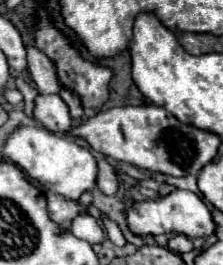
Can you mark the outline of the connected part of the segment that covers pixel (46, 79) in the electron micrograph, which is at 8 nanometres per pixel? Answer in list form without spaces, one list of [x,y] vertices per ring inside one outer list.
[[[28,48],[28,72],[36,82],[38,94],[60,92],[60,82],[58,82],[54,64],[38,48]]]

